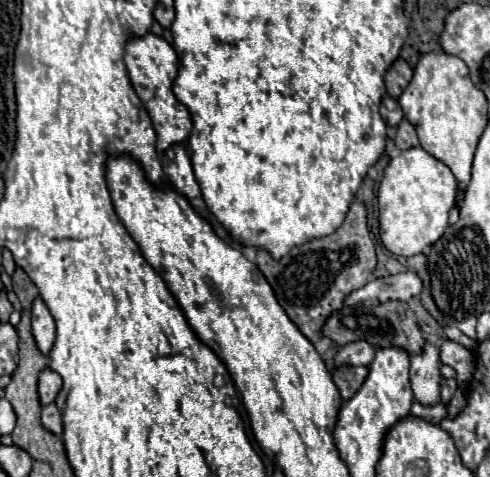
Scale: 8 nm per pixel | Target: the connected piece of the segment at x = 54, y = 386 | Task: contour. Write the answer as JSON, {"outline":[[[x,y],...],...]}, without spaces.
{"outline":[[[46,367],[38,379],[38,393],[40,393],[40,403],[48,405],[52,401],[56,401],[58,393],[62,389],[62,377],[52,371],[50,367]]]}

